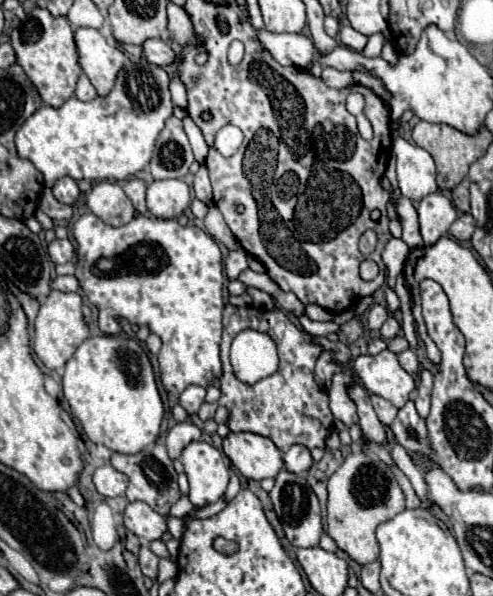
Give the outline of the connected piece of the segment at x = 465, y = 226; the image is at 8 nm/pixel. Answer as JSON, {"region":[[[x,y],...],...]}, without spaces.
{"region":[[[460,213],[458,219],[452,223],[452,227],[450,227],[448,233],[450,233],[454,239],[458,239],[458,241],[468,241],[468,239],[472,237],[474,229],[476,229],[474,217],[468,215],[468,213]]]}

